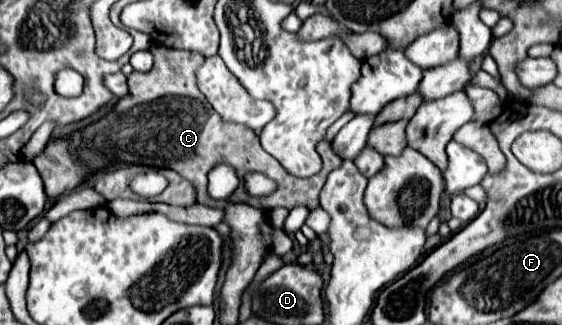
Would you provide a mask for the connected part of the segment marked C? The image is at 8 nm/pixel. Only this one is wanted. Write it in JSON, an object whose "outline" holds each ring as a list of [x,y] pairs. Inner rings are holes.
{"outline":[[[151,45],[151,53],[155,57],[153,69],[147,73],[133,71],[127,77],[129,93],[123,99],[119,99],[115,107],[109,113],[105,113],[105,117],[75,129],[67,137],[49,139],[45,149],[39,155],[35,155],[33,163],[45,183],[47,197],[59,197],[67,191],[73,191],[77,185],[87,181],[87,177],[103,173],[111,165],[127,163],[127,165],[149,165],[159,169],[173,169],[195,187],[197,203],[223,209],[227,201],[215,201],[207,193],[207,173],[215,165],[225,163],[237,171],[237,177],[241,181],[241,185],[231,195],[233,203],[249,203],[257,209],[265,207],[265,211],[269,211],[271,207],[293,209],[301,205],[313,211],[319,207],[319,191],[323,189],[327,175],[343,163],[331,151],[329,143],[319,143],[317,147],[317,153],[323,159],[323,169],[317,175],[309,179],[299,179],[287,173],[259,145],[259,137],[253,133],[253,129],[239,123],[225,123],[207,103],[203,93],[197,89],[197,77],[195,77],[197,69],[205,61],[201,53],[175,51],[163,45]],[[81,137],[83,137],[83,147],[73,157],[69,151],[71,139],[81,141]],[[245,171],[265,173],[267,177],[279,183],[279,189],[267,197],[251,197],[243,189]]]}

